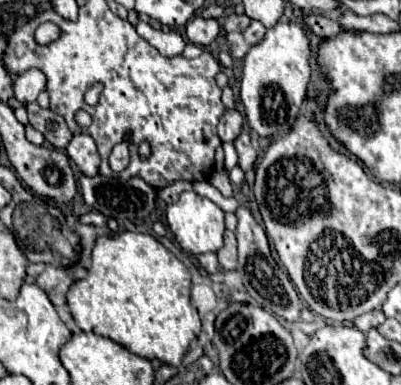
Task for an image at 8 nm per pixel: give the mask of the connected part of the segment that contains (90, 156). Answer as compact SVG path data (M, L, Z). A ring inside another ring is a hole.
M86 133L74 135L72 141L70 141L70 145L66 147L66 153L74 161L74 165L78 167L78 171L82 171L88 177L98 175L100 155L98 155L96 143L94 143L94 139L90 139L90 135L86 135Z

